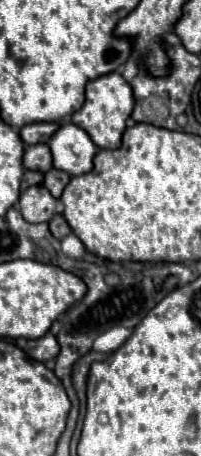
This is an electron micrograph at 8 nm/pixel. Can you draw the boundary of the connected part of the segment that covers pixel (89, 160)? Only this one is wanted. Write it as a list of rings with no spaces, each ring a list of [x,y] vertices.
[[[63,123],[49,139],[49,147],[55,169],[67,171],[69,175],[83,175],[93,169],[97,147],[81,127]]]

